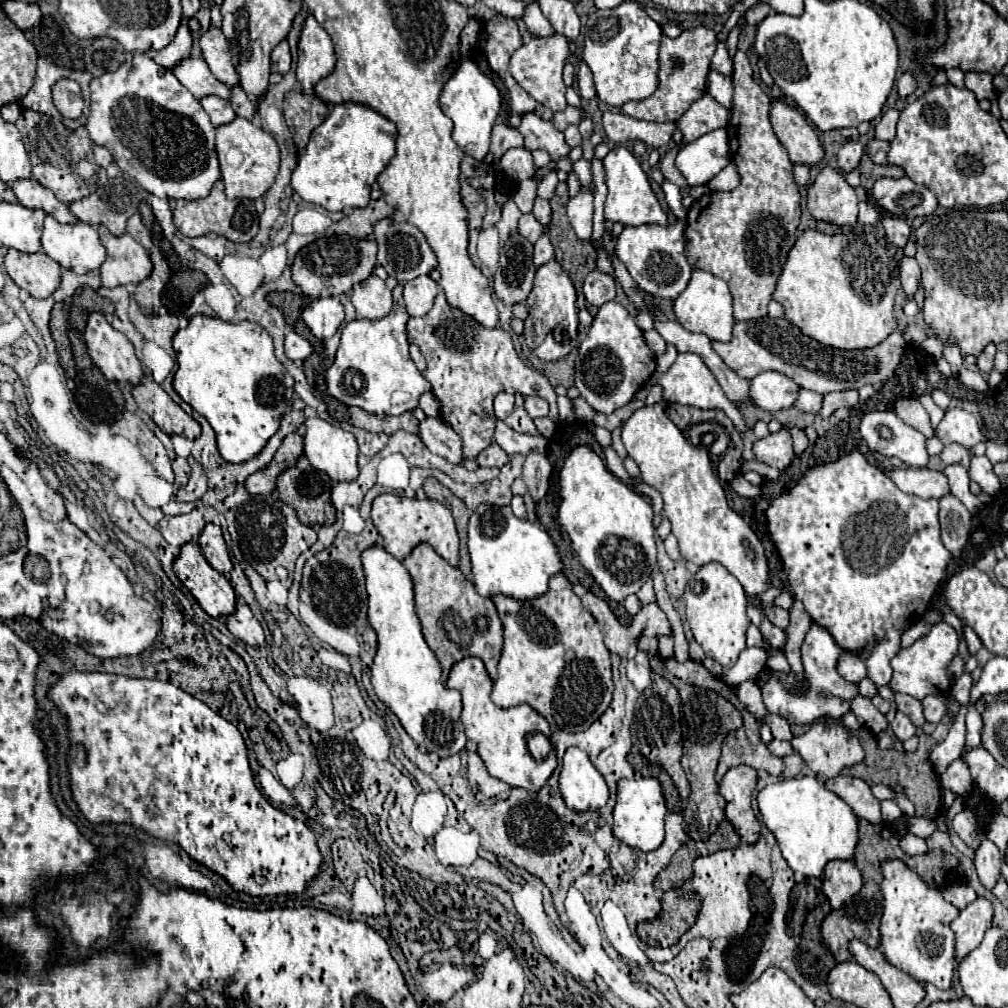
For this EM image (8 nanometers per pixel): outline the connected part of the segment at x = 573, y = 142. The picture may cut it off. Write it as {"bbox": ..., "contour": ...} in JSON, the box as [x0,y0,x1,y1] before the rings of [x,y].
{"bbox":[564,125,582,147],"contour":[[[570,125],[564,131],[564,137],[567,144],[571,147],[575,147],[581,144],[582,135],[579,132],[577,125]]]}

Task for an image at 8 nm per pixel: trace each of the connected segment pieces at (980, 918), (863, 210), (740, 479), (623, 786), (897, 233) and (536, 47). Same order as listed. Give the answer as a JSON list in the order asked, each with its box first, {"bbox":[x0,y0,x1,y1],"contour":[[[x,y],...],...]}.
[{"bbox":[951,899,993,998],"contour":[[[977,899],[975,903],[971,903],[969,907],[965,907],[959,917],[951,923],[951,929],[955,933],[955,949],[956,963],[953,977],[953,989],[958,998],[964,996],[963,988],[959,982],[959,974],[957,973],[957,965],[959,961],[973,951],[975,947],[979,947],[979,943],[983,941],[985,931],[991,927],[991,917],[993,917],[993,907],[987,899]]]},{"bbox":[859,201,881,225],"contour":[[[861,201],[859,203],[859,223],[861,225],[875,225],[881,219],[881,213],[877,211],[877,207]]]},{"bbox":[729,473,761,497],"contour":[[[741,473],[729,483],[731,485],[731,489],[735,491],[735,493],[739,493],[741,497],[757,497],[759,493],[761,493],[761,487],[755,487],[755,485],[751,485]]]},{"bbox":[613,777,665,851],"contour":[[[637,777],[637,779],[621,779],[617,783],[617,803],[613,809],[613,835],[641,851],[655,851],[665,837],[663,821],[665,821],[665,799],[661,793],[661,785],[653,777]]]},{"bbox":[881,215,911,247],"contour":[[[885,215],[881,223],[883,223],[883,227],[885,227],[887,241],[893,243],[895,247],[905,247],[907,239],[909,239],[909,233],[911,233],[909,223],[907,223],[905,219],[893,217],[893,215]]]},{"bbox":[509,35,569,111],"contour":[[[551,35],[551,37],[531,37],[523,43],[515,55],[511,55],[509,71],[515,81],[539,103],[549,107],[551,111],[563,111],[567,107],[565,101],[565,83],[563,83],[563,65],[569,57],[569,41],[565,35]]]}]

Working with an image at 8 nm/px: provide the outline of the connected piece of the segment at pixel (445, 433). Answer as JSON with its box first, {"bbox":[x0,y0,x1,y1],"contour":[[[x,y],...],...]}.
{"bbox":[419,417,463,465],"contour":[[[427,417],[425,421],[421,421],[419,437],[423,439],[425,447],[431,453],[435,453],[455,465],[461,465],[461,459],[463,459],[461,437],[451,427],[447,427],[447,423],[443,423],[441,417]]]}

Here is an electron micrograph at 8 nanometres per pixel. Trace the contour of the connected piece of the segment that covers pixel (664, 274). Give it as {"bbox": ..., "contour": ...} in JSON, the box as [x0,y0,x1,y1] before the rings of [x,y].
{"bbox":[615,221,691,299],"contour":[[[685,221],[659,227],[655,223],[643,227],[623,227],[617,235],[615,253],[619,261],[627,267],[635,283],[657,299],[677,299],[677,295],[687,287],[691,279],[691,267],[685,259]]]}

